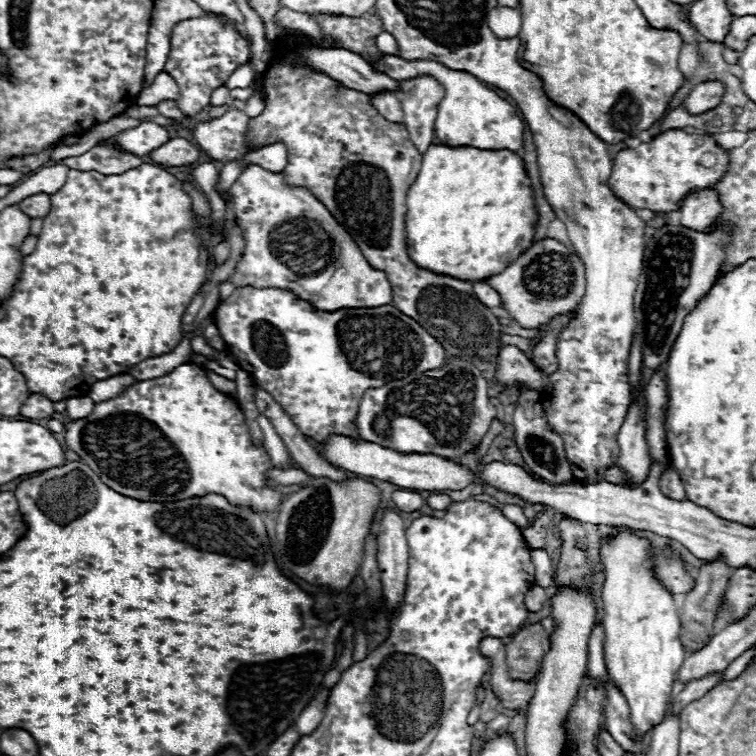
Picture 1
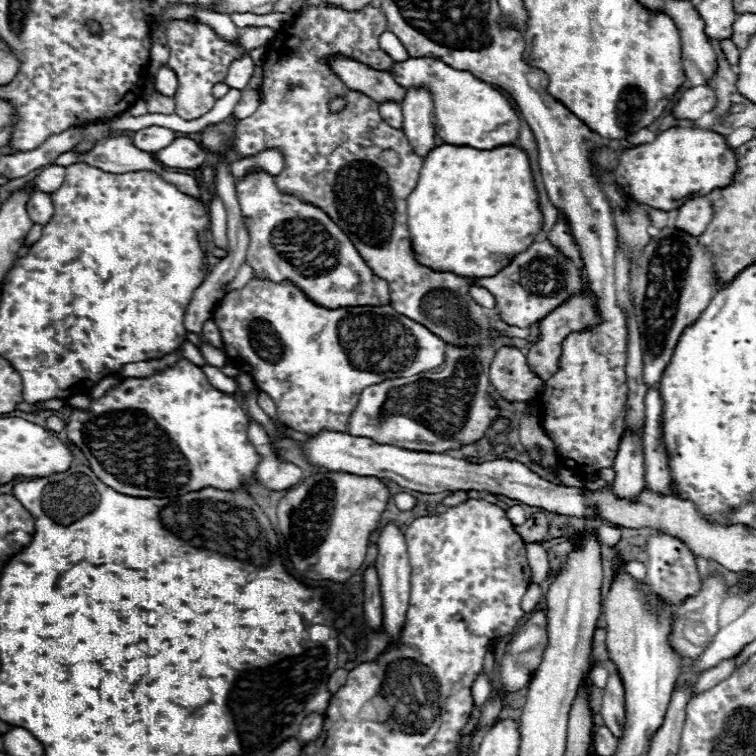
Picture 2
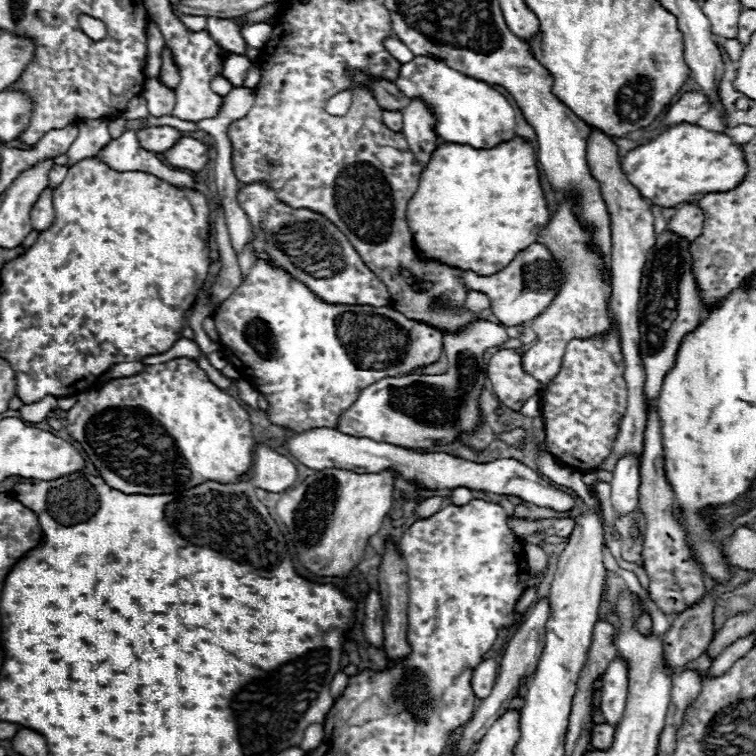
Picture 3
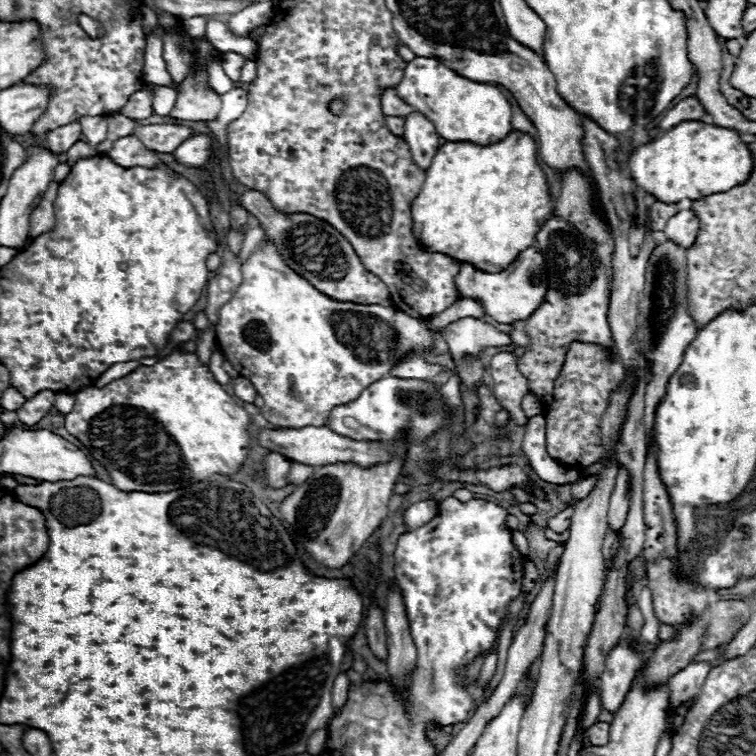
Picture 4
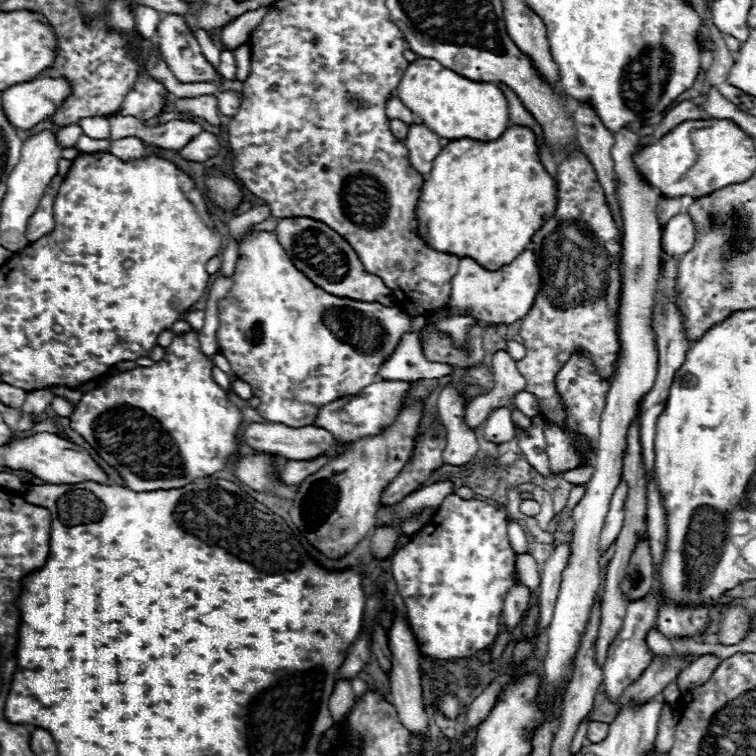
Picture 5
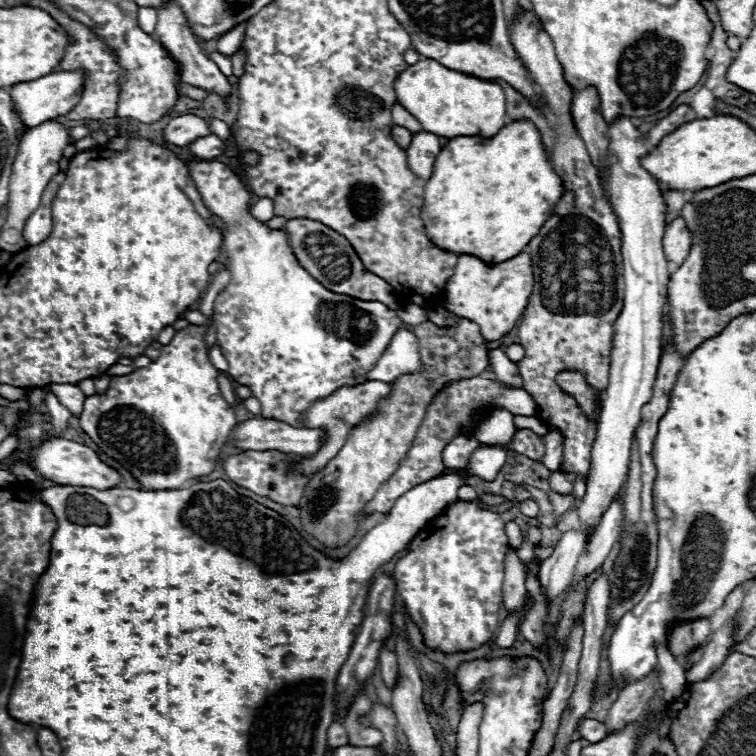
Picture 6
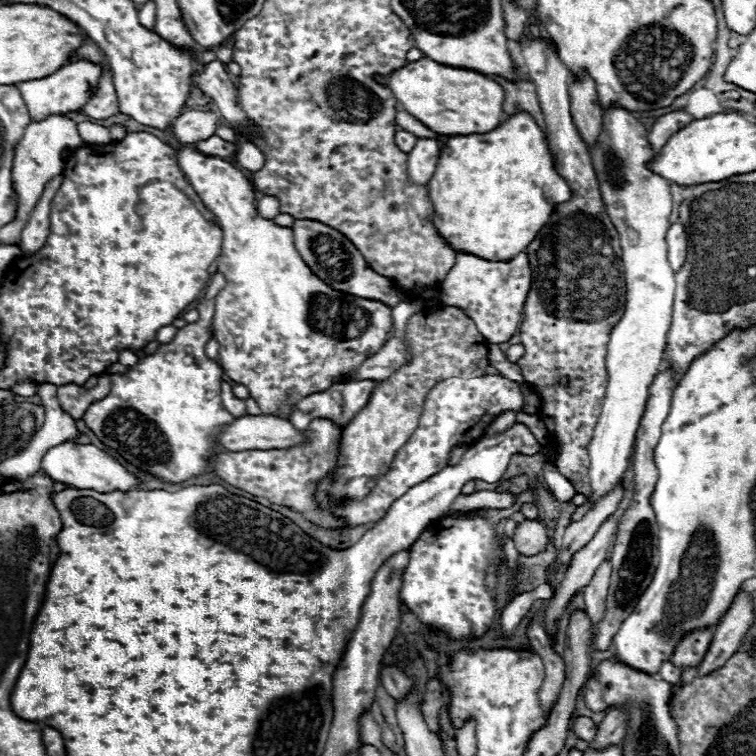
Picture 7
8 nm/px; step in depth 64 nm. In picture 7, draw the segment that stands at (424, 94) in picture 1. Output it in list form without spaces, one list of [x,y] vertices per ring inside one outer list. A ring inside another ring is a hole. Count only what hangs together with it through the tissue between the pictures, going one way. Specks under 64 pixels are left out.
[[[418,138],[416,146],[408,152],[408,174],[412,182],[426,186],[434,174],[440,156],[436,138]]]

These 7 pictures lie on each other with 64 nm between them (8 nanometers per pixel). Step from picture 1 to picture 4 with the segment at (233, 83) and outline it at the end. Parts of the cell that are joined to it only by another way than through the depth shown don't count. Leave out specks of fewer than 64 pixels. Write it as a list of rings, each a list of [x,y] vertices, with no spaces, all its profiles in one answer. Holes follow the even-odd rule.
[[[228,54],[221,55],[221,64],[224,71],[224,74],[232,80],[232,82],[238,82],[240,80],[240,70],[244,66],[244,58],[238,56],[238,54]]]

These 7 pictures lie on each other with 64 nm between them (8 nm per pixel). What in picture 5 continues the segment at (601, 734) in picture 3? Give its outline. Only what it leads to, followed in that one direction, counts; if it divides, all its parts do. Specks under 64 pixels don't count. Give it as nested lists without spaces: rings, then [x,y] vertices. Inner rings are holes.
[[[590,722],[588,724],[588,740],[598,744],[608,736],[608,724],[604,722]]]

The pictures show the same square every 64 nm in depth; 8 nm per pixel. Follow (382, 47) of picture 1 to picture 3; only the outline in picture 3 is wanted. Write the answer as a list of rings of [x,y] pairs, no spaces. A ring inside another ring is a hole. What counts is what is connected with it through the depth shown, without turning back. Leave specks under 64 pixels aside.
[[[388,36],[388,38],[384,40],[384,46],[388,46],[388,52],[390,52],[400,64],[410,62],[410,60],[414,58],[414,54],[412,54],[396,36]]]

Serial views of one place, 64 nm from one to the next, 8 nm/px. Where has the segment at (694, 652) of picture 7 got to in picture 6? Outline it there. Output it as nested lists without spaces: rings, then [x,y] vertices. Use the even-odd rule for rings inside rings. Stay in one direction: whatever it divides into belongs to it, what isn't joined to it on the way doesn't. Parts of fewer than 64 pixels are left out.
[[[696,618],[692,622],[676,622],[668,632],[668,646],[674,656],[686,656],[694,646],[702,646],[710,634],[708,618]]]

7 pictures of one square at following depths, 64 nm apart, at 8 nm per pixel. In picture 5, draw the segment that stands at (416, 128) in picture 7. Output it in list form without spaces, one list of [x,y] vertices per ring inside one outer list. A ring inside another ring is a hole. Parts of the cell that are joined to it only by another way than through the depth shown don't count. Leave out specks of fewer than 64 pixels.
[[[396,96],[388,98],[388,102],[386,102],[386,114],[388,114],[390,120],[398,118],[398,120],[402,120],[406,124],[412,124],[416,120],[416,116],[412,114],[412,110],[408,110]]]

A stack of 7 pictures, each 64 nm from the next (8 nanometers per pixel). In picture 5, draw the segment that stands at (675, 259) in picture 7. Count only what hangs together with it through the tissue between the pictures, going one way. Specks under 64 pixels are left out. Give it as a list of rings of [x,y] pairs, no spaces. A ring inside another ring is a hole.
[[[676,214],[662,230],[662,246],[668,254],[684,256],[696,240],[696,226],[688,214]]]

